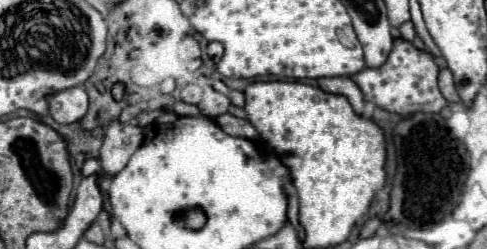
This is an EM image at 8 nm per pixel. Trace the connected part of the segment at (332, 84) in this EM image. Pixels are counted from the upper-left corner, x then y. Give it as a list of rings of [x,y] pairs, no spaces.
[[[337,76],[337,78],[319,78],[317,80],[319,88],[325,90],[325,92],[331,92],[331,94],[343,94],[349,98],[353,110],[357,114],[363,114],[363,106],[365,106],[365,100],[363,100],[363,94],[359,90],[359,86],[355,86],[355,82],[349,78],[349,76]]]

